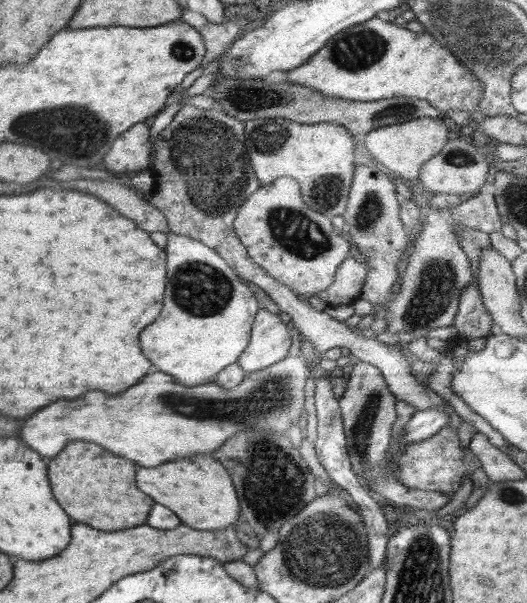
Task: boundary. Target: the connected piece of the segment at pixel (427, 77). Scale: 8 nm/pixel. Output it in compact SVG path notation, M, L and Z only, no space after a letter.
M375 16L332 36L319 52L305 62L305 65L292 68L286 73L287 82L313 88L324 97L361 102L384 102L387 98L401 96L420 98L429 101L431 106L443 114L447 114L449 110L464 110L478 117L478 102L482 97L484 86L478 81L478 77L460 64L456 56L443 46L439 46L429 33L413 32L407 27L403 28L394 22L386 22Z

